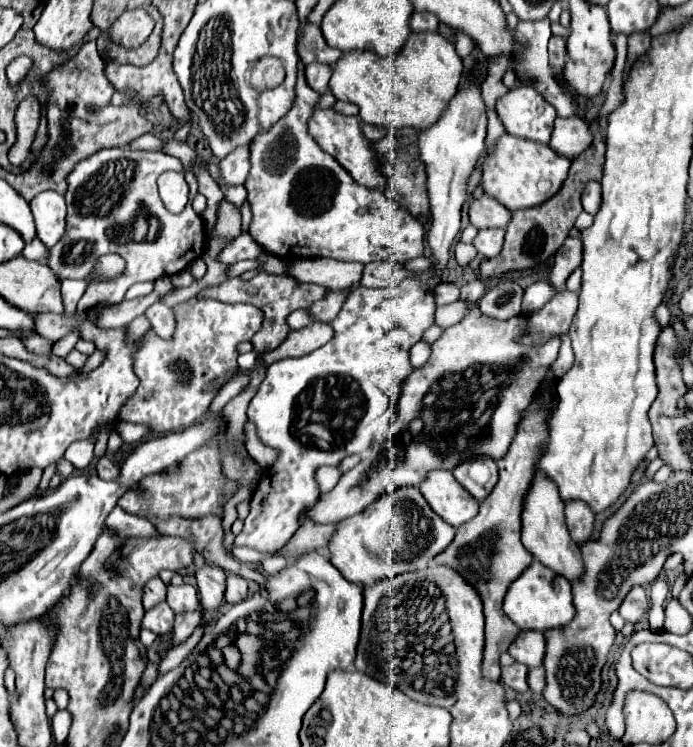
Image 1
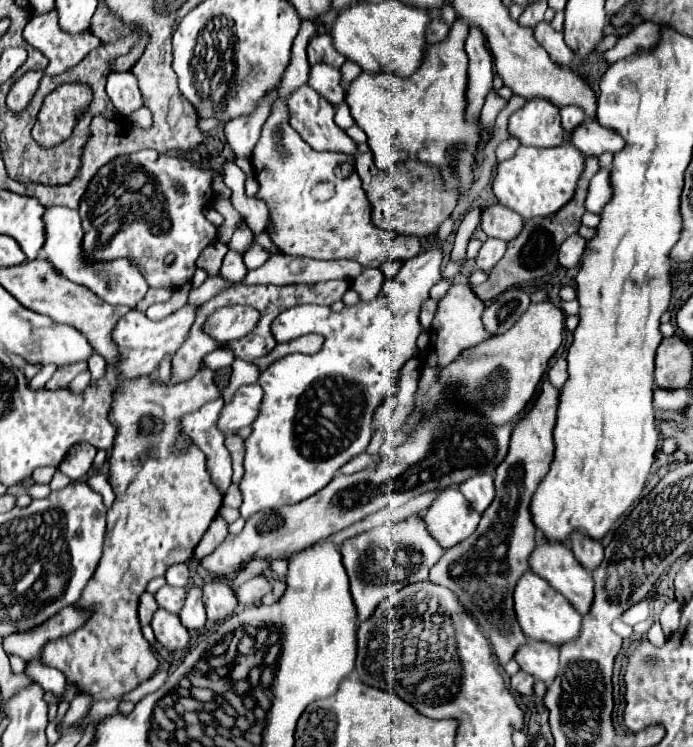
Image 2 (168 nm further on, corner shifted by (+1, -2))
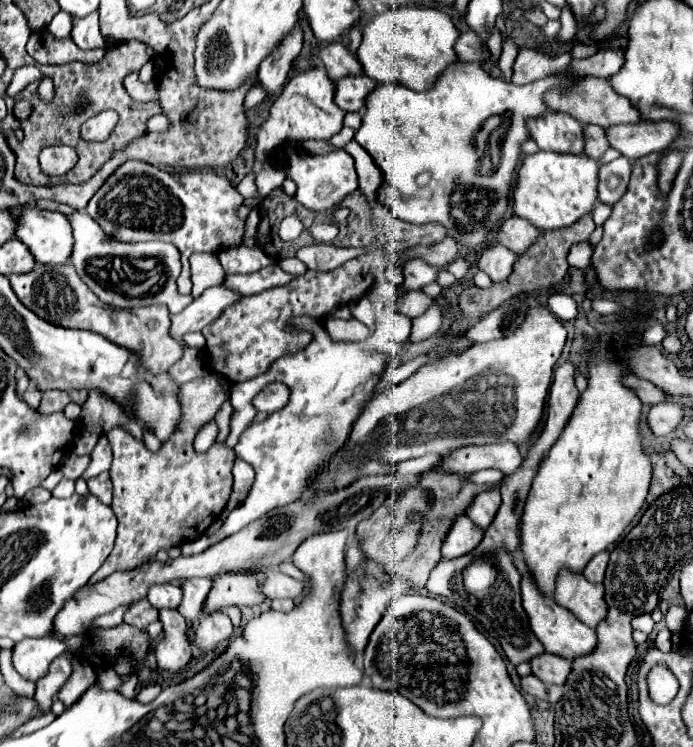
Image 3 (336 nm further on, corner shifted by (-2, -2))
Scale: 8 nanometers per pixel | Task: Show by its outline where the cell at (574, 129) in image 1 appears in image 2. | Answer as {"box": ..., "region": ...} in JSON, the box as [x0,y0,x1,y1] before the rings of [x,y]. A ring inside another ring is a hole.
{"box":[571,119,625,157],"region":[[[587,119],[583,121],[571,135],[571,143],[581,151],[585,153],[585,157],[597,157],[605,151],[611,151],[611,153],[617,153],[625,147],[625,141],[623,137],[601,125],[597,119]]]}

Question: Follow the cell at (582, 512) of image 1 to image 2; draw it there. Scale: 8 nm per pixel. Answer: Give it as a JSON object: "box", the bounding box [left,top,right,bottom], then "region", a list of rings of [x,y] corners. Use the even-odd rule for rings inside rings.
{"box":[573,537,603,571],"region":[[[577,537],[573,543],[573,555],[587,571],[593,571],[603,561],[603,545],[599,541],[589,541],[587,537]]]}

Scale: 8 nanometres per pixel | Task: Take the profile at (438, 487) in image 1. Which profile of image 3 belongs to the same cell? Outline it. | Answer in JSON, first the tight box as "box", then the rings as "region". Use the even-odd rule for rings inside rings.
{"box":[442,513,484,559],"region":[[[462,513],[452,523],[452,529],[448,529],[448,533],[444,535],[442,557],[454,559],[464,553],[470,553],[482,541],[482,535],[484,535],[484,529],[476,527],[476,523],[472,523],[472,519],[466,513]]]}

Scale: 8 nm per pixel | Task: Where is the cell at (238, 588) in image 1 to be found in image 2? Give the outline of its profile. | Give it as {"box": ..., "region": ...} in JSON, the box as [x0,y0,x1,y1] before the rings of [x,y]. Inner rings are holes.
{"box":[239,575,271,607],"region":[[[265,575],[253,577],[253,579],[249,579],[247,583],[241,585],[241,589],[239,589],[239,605],[241,607],[253,605],[253,603],[261,601],[263,595],[267,595],[269,591],[271,591],[271,583],[267,581]]]}

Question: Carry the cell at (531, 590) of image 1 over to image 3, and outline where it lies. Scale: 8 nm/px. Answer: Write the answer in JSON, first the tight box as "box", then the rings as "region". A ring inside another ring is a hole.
{"box":[516,557,596,659],"region":[[[520,557],[520,565],[516,565],[516,567],[522,573],[522,605],[530,619],[530,629],[534,631],[538,641],[544,645],[544,651],[556,653],[566,659],[590,653],[596,645],[596,631],[590,629],[588,625],[584,625],[580,619],[576,619],[574,613],[570,613],[568,609],[556,605],[556,601],[552,597],[544,597],[544,593],[540,593],[540,589],[536,589],[536,585],[532,585],[532,573],[528,573],[528,565],[524,565],[524,557]]]}

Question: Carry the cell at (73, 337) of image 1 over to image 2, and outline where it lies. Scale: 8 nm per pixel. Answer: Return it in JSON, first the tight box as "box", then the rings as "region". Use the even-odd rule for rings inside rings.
{"box":[31,365,55,389],"region":[[[45,365],[45,367],[39,369],[39,373],[31,379],[31,387],[33,387],[33,389],[35,389],[35,387],[41,389],[41,387],[51,379],[53,373],[55,373],[55,365]]]}

